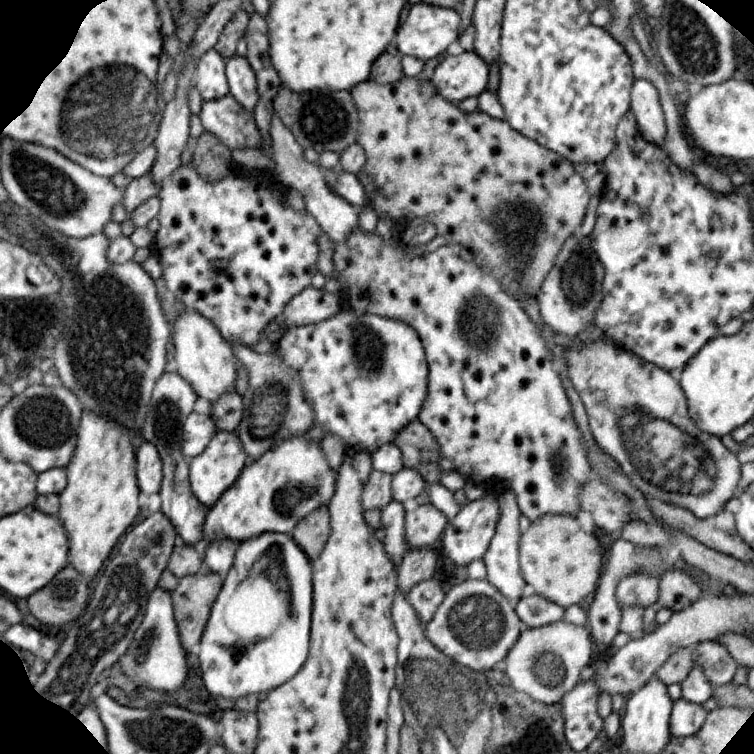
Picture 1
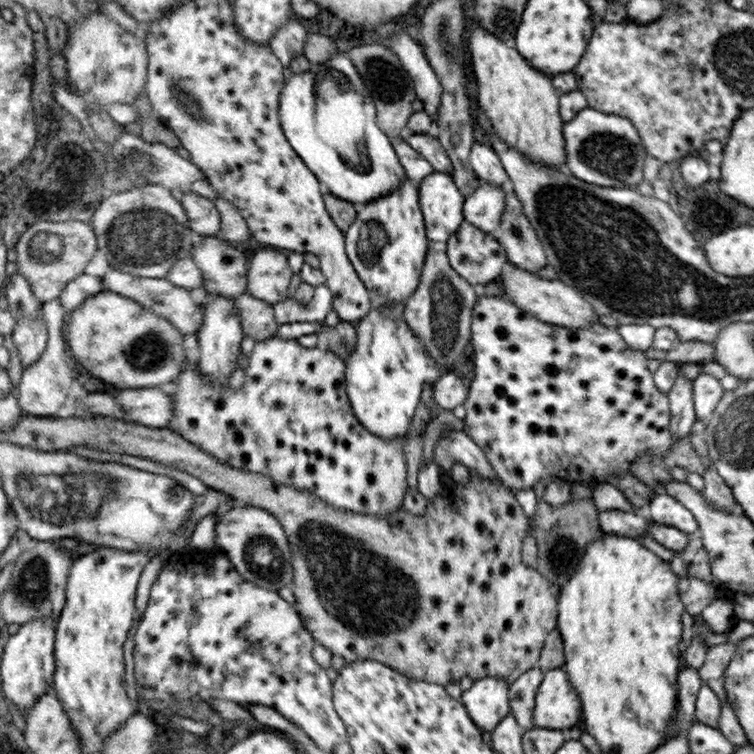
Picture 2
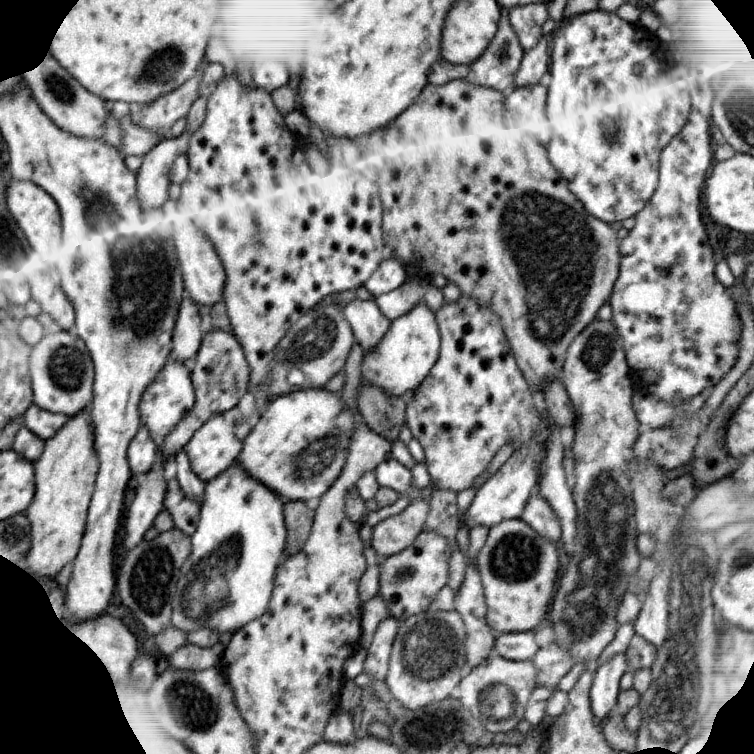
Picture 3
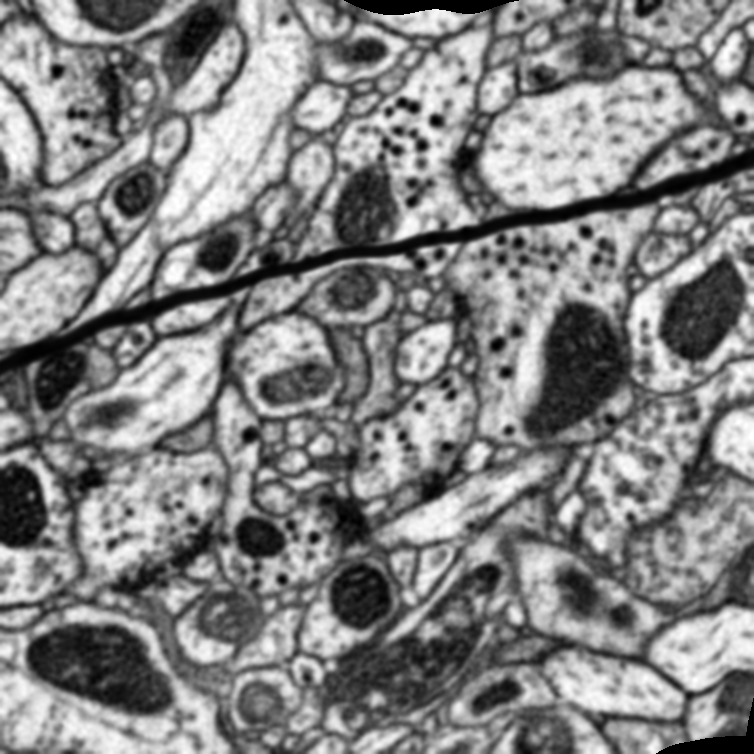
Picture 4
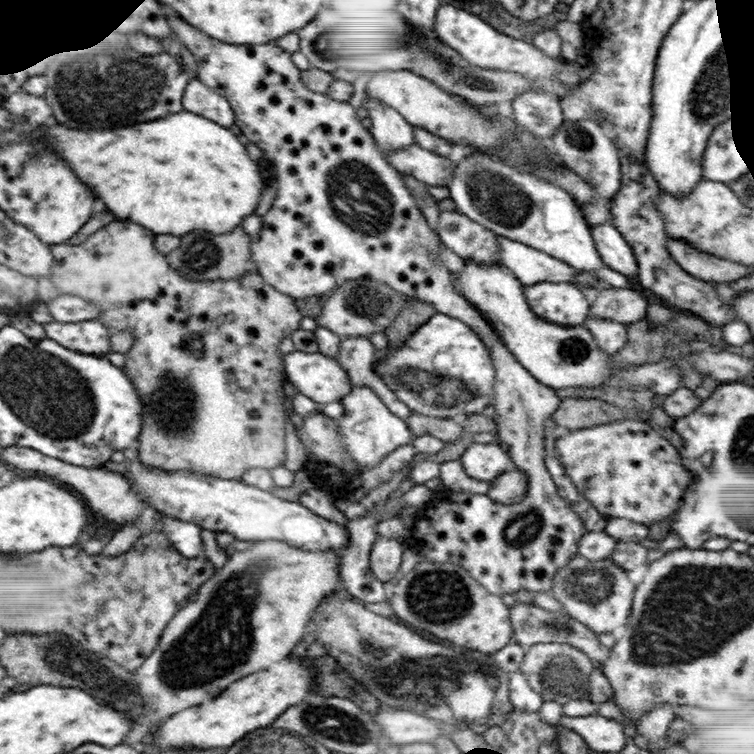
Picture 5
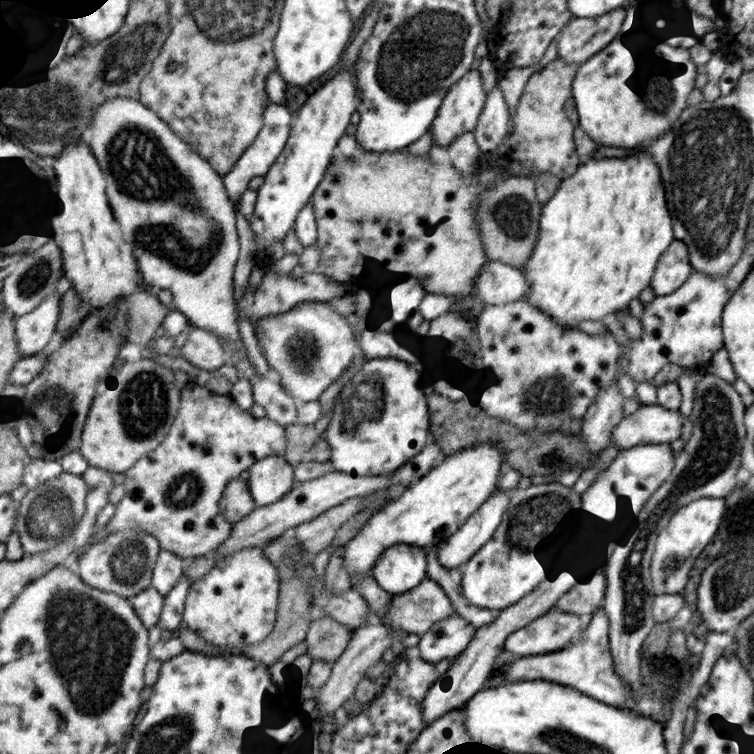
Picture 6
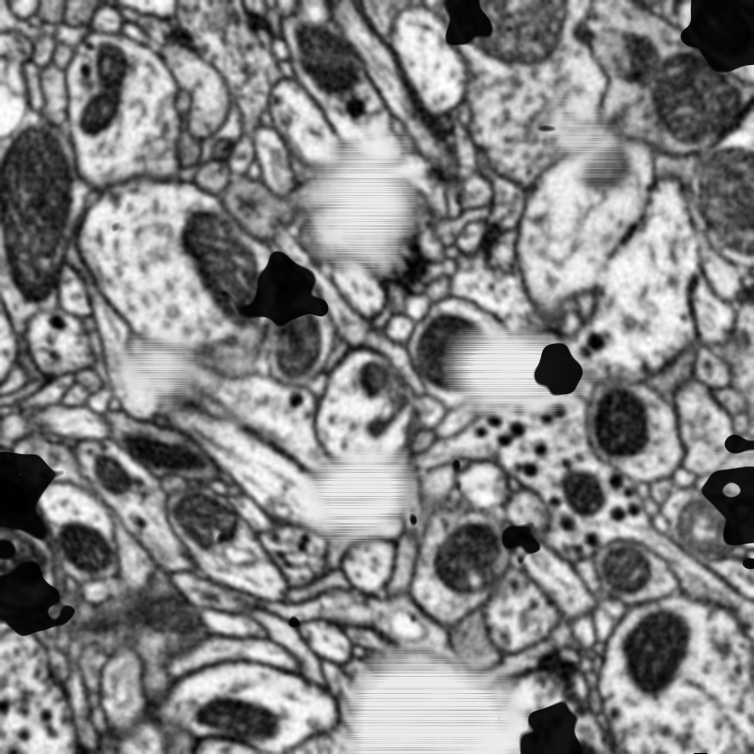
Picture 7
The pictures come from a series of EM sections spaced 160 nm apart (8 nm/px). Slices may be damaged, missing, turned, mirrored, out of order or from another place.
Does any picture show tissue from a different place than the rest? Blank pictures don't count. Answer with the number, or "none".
none

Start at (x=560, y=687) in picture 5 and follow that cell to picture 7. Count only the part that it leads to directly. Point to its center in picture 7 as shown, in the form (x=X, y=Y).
(x=705, y=526)

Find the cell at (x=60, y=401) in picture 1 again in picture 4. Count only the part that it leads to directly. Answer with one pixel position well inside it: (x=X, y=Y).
(x=130, y=200)

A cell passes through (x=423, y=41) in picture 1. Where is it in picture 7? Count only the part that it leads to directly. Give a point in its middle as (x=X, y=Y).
(x=123, y=105)

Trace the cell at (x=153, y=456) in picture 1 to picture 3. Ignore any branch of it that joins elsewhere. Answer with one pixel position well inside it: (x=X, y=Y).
(x=141, y=451)

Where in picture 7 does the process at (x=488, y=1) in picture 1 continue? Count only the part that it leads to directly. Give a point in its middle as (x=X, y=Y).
(x=272, y=153)

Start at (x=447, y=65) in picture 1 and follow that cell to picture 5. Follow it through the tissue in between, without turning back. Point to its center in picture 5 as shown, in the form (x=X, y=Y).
(x=91, y=337)

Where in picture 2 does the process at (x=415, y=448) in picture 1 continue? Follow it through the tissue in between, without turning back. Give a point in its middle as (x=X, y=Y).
(x=342, y=339)

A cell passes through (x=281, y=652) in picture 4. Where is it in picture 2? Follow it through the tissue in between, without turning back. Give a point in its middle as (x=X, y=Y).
(x=153, y=293)

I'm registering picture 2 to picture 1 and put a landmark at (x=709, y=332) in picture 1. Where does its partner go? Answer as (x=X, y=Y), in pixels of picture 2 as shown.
(x=141, y=616)

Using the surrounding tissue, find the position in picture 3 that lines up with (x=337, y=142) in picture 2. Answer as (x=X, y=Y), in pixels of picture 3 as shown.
(x=237, y=569)

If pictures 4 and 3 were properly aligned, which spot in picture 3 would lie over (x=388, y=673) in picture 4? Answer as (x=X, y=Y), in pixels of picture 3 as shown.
(x=582, y=602)

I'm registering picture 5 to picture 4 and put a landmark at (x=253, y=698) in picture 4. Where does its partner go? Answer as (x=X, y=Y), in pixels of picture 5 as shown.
(x=560, y=671)

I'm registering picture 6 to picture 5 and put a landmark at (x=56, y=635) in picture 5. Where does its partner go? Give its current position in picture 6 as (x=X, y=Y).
(x=182, y=15)

